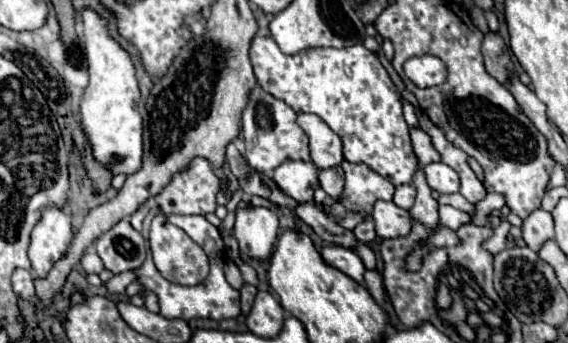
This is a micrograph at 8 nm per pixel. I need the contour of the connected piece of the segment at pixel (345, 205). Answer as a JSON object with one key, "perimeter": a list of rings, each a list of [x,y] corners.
{"perimeter":[[[345,161],[341,167],[345,172],[343,195],[322,207],[335,215],[337,223],[341,223],[345,229],[353,229],[359,221],[363,221],[363,215],[371,213],[377,199],[391,201],[395,187],[363,163],[355,165]]]}

